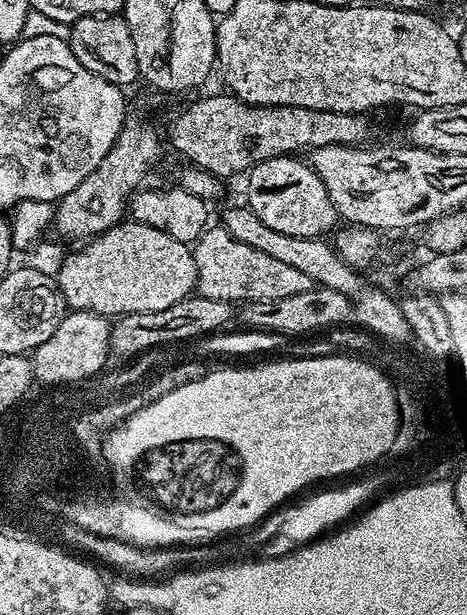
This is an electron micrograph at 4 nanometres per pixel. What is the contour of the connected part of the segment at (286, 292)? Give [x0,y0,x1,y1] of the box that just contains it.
[192,227,312,303]

